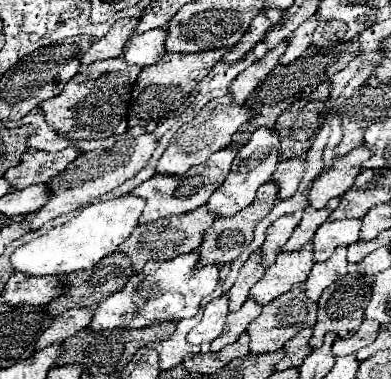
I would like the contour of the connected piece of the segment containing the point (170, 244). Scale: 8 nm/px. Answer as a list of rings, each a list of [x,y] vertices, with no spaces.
[[[199,207],[191,213],[183,213],[183,215],[171,215],[165,219],[155,221],[155,229],[149,229],[149,239],[125,239],[125,243],[119,245],[119,253],[127,255],[135,267],[135,273],[139,273],[143,269],[143,265],[147,261],[167,261],[173,259],[177,255],[183,253],[191,253],[199,247],[203,231],[215,221],[213,215],[207,213],[207,207]]]

